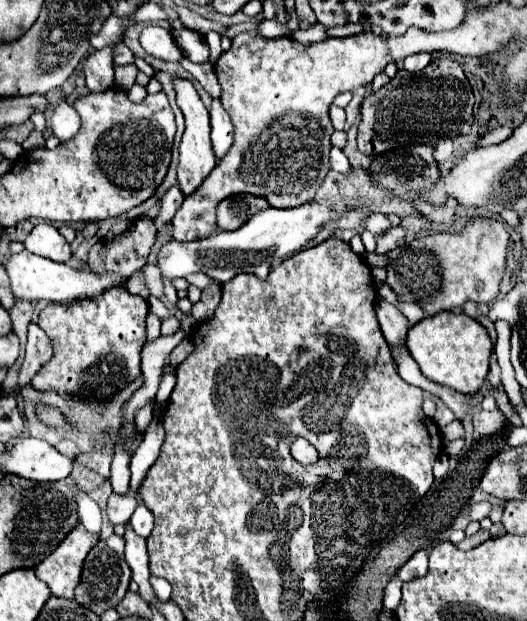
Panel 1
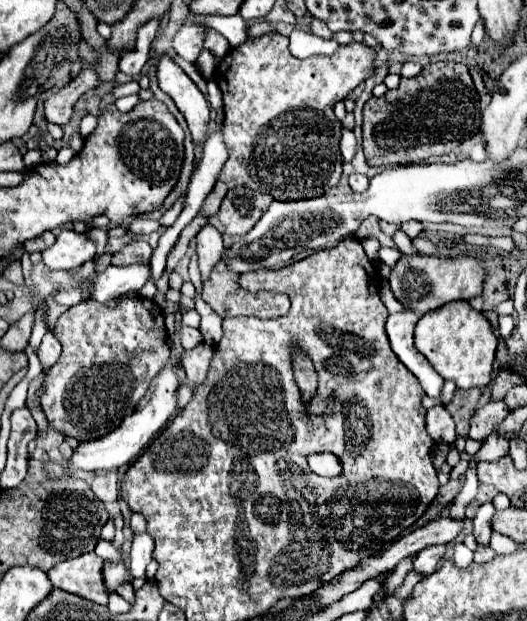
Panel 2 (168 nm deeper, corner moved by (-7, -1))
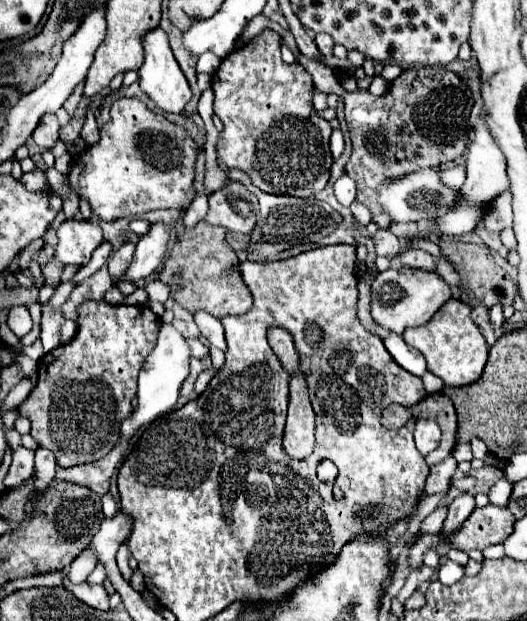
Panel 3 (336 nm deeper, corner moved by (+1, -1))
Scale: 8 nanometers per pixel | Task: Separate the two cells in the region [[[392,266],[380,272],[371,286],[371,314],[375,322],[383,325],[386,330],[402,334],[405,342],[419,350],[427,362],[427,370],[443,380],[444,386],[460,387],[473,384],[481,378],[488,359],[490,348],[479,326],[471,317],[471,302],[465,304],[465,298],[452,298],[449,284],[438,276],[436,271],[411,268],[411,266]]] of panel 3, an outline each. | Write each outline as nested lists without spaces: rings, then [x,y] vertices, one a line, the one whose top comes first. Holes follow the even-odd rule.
[[[392,266],[380,272],[371,286],[371,314],[375,322],[386,330],[402,334],[408,327],[421,326],[431,321],[439,308],[451,299],[449,284],[438,276],[436,271],[411,268],[411,266]]]
[[[451,298],[439,308],[431,321],[421,326],[408,327],[402,333],[405,342],[423,354],[427,370],[443,380],[447,387],[467,386],[477,382],[487,363],[490,348],[471,317],[472,306],[471,302],[465,304],[465,298]]]

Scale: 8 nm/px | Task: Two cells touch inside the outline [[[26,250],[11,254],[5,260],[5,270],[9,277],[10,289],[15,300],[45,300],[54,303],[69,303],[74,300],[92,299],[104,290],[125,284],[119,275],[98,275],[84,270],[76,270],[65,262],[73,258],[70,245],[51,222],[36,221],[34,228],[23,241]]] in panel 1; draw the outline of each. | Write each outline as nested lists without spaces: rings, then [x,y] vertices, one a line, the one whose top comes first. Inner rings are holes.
[[[36,221],[23,243],[28,252],[50,261],[65,263],[73,258],[68,241],[51,222]]]
[[[28,250],[7,256],[5,270],[15,300],[38,301],[47,299],[58,304],[69,303],[74,302],[74,300],[92,299],[104,290],[126,282],[124,278],[116,274],[98,275],[84,270],[76,270],[65,263],[57,263],[45,259],[45,257],[36,256]]]

